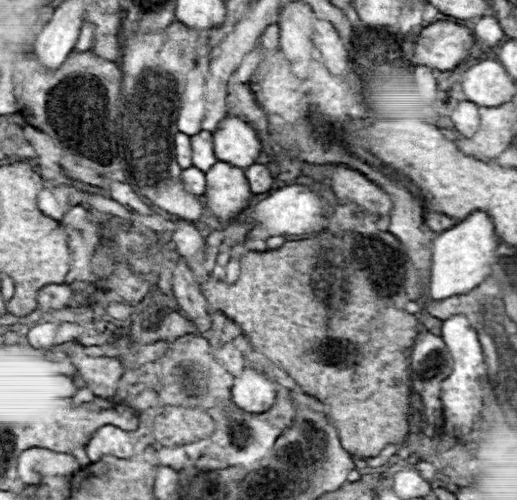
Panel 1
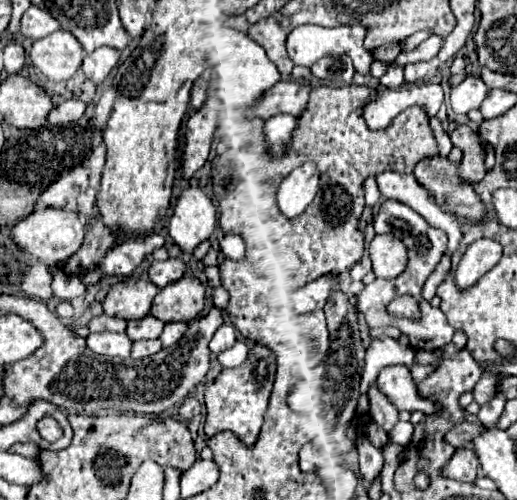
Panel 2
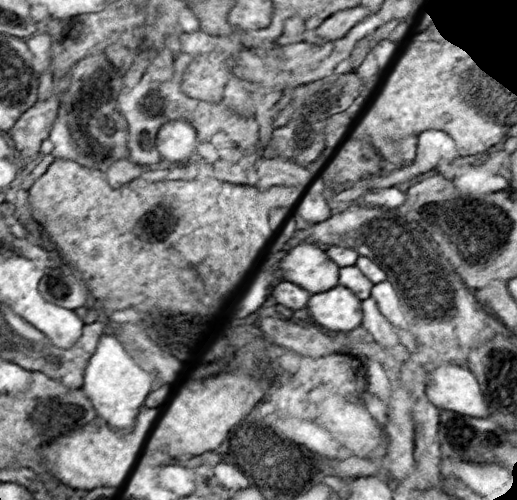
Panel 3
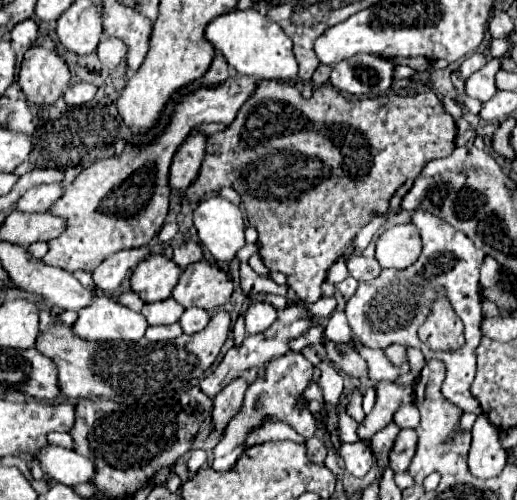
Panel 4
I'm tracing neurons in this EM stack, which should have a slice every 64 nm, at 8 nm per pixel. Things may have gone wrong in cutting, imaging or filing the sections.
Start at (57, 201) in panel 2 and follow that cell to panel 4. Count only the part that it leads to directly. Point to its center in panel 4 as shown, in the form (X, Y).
(37, 200)

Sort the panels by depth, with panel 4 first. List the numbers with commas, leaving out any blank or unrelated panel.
4, 1, 3, 2

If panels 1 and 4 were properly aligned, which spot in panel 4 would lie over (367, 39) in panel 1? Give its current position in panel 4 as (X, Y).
(42, 153)

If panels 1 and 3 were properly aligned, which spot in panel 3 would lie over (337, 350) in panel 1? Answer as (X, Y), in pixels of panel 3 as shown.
(146, 234)

